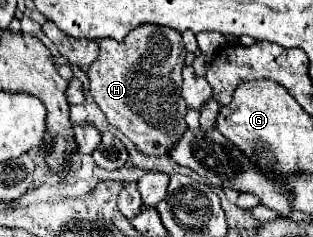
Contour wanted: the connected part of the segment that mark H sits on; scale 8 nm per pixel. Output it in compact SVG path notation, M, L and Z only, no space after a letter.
M138 25L134 31L126 35L124 41L100 39L98 41L100 55L86 71L90 79L90 95L98 103L98 107L106 113L108 121L120 129L142 153L146 155L166 155L168 147L180 139L186 131L186 103L180 95L182 83L182 65L186 59L186 47L182 43L182 35L170 27L160 25Z

